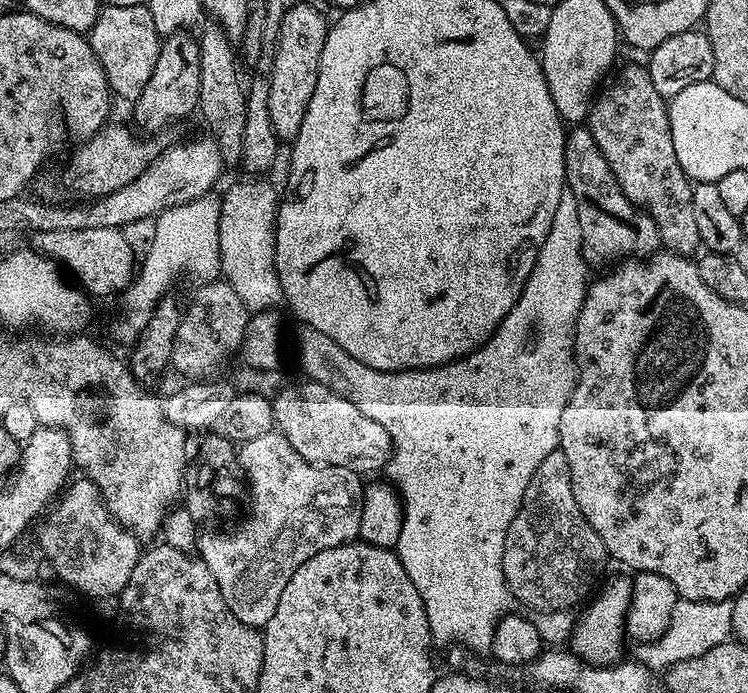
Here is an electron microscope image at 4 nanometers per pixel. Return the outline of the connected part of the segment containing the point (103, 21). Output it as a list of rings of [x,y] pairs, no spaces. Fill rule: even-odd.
[[[142,2],[138,6],[101,7],[92,31],[87,33],[86,39],[92,47],[92,53],[96,55],[96,63],[102,66],[106,74],[111,95],[135,102],[142,90],[146,90],[150,74],[154,74],[162,43],[158,30],[154,30],[154,18],[150,18],[147,3]]]

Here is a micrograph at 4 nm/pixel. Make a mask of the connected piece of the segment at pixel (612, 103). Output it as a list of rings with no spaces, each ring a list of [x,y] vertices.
[[[641,63],[626,65],[606,88],[607,86],[592,103],[586,121],[588,133],[594,138],[594,142],[598,142],[598,150],[602,150],[606,162],[610,162],[610,170],[614,170],[614,178],[618,178],[618,186],[622,186],[622,194],[626,194],[626,198],[630,198],[633,204],[643,206],[648,216],[654,218],[656,229],[660,231],[661,245],[669,252],[691,257],[692,251],[701,247],[698,225],[694,220],[692,197],[694,184],[683,172],[674,152],[665,97],[658,94],[654,82],[650,81],[647,67]]]

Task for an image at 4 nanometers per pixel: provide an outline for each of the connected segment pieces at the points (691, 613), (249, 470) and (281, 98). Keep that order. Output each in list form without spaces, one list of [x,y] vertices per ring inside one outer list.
[[[681,600],[674,606],[674,618],[654,644],[635,645],[635,659],[651,668],[653,673],[660,674],[690,658],[698,658],[706,654],[706,650],[714,650],[723,640],[729,639],[732,631],[732,605],[726,600]]]
[[[275,430],[239,445],[238,468],[248,475],[248,484],[252,487],[252,509],[248,517],[233,532],[203,531],[197,537],[196,548],[200,559],[214,574],[222,598],[226,598],[226,606],[230,606],[246,626],[260,630],[274,618],[278,598],[282,598],[286,582],[294,578],[294,570],[298,570],[302,562],[314,558],[314,554],[322,550],[330,550],[359,537],[365,481],[361,473],[354,470],[306,462],[306,458],[286,442],[284,435]]]
[[[296,3],[282,18],[280,37],[277,38],[277,56],[274,58],[273,74],[270,79],[269,112],[270,123],[274,126],[274,134],[281,142],[295,140],[298,130],[302,128],[302,118],[306,118],[306,106],[310,106],[310,98],[314,94],[314,86],[318,86],[318,66],[322,58],[322,46],[326,42],[330,24],[312,4]]]

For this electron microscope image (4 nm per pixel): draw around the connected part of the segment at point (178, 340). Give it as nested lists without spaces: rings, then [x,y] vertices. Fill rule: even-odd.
[[[216,279],[201,283],[204,285],[193,294],[188,308],[186,304],[183,309],[178,334],[174,338],[171,367],[177,368],[186,376],[184,378],[192,382],[207,381],[215,377],[215,372],[231,356],[235,357],[239,353],[248,329],[249,308],[242,302],[242,298],[238,298],[238,294],[234,294],[227,282]],[[212,282],[213,284],[208,284]]]

